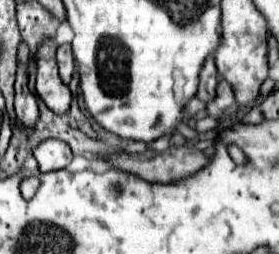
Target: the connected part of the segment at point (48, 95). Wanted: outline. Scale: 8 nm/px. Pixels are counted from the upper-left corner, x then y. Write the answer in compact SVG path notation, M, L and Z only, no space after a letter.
M49 41L43 43L37 53L37 93L43 99L43 103L57 115L63 115L71 107L71 91L61 81L57 73L57 61L55 61L55 49L57 43Z

